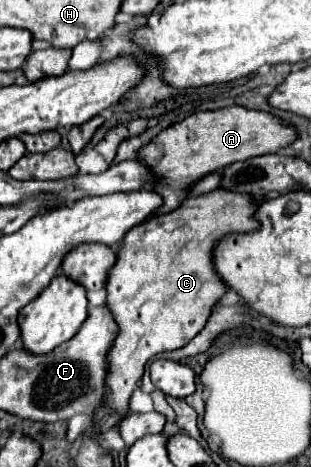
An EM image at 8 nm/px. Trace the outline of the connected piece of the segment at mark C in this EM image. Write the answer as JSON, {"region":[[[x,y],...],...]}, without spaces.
{"region":[[[216,188],[196,198],[188,196],[176,210],[150,218],[148,222],[144,222],[144,226],[136,226],[136,230],[132,230],[132,234],[124,238],[122,248],[118,250],[116,266],[110,270],[106,284],[108,290],[106,304],[120,326],[120,334],[114,342],[114,348],[108,354],[110,374],[106,382],[110,394],[106,398],[106,404],[94,414],[94,420],[100,420],[108,412],[120,412],[120,414],[126,412],[130,392],[138,386],[144,372],[144,364],[160,352],[182,348],[184,344],[190,342],[192,336],[196,336],[206,326],[212,308],[228,292],[226,282],[220,278],[220,274],[214,268],[214,256],[212,256],[214,248],[226,234],[258,230],[260,222],[254,218],[258,208],[260,202],[252,198],[252,194]]]}

